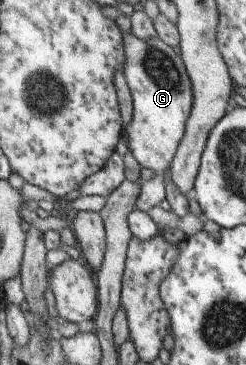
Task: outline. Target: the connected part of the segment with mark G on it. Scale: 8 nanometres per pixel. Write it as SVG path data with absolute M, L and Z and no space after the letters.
M122 32L122 65L124 79L132 99L131 120L124 129L127 144L139 167L152 169L154 177L142 182L134 201L134 209L147 211L159 205L165 198L164 187L167 179L164 171L168 169L177 145L185 131L185 123L192 107L192 88L180 55L172 47L160 41L158 36L138 39L132 33Z

